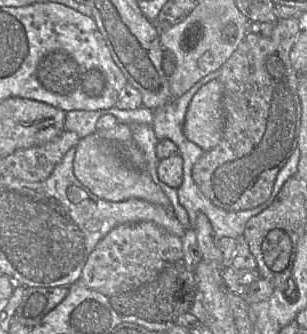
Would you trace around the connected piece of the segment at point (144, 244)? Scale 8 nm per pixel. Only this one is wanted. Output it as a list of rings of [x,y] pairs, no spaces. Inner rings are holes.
[[[153,222],[121,224],[96,245],[83,267],[80,280],[108,298],[140,288],[153,280],[168,264],[183,259],[182,238]]]

